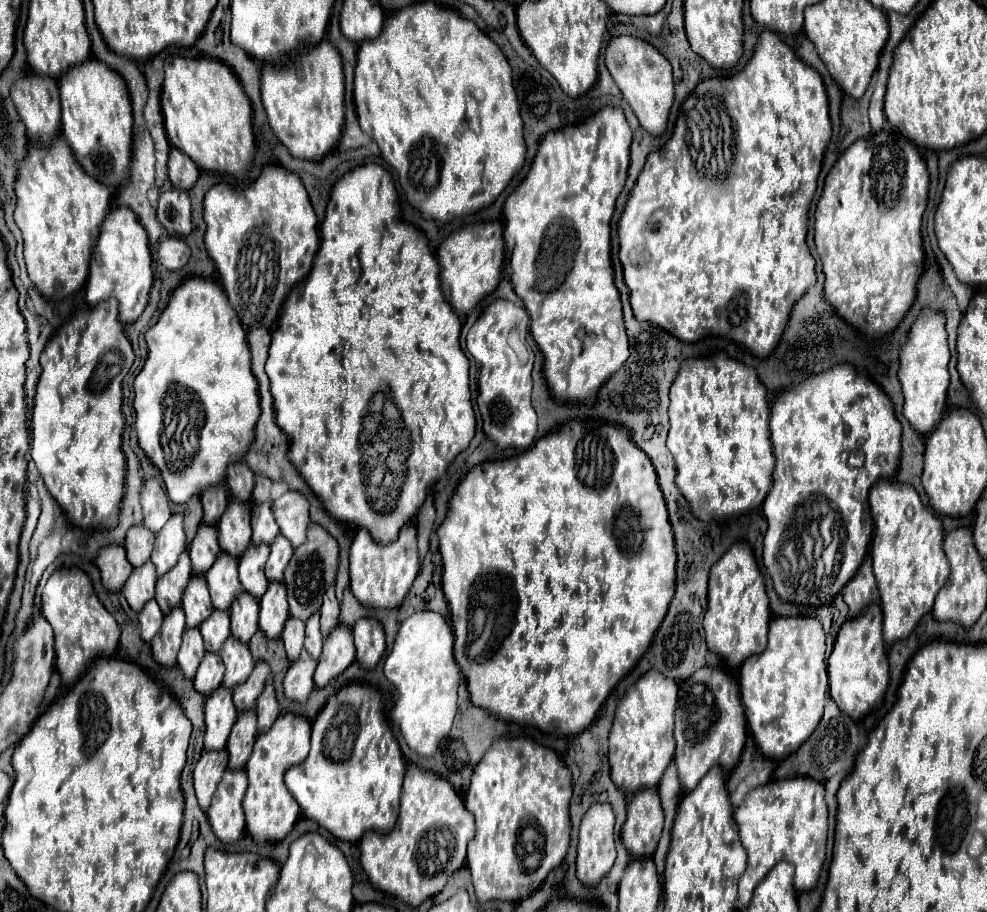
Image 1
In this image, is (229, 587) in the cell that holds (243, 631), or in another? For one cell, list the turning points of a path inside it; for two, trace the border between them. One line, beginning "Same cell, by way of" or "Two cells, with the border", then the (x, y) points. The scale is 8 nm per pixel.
Two cells, with the border (229, 611), (232, 601), (236, 600), (236, 597), (239, 597), (239, 594), (242, 591), (244, 591)

